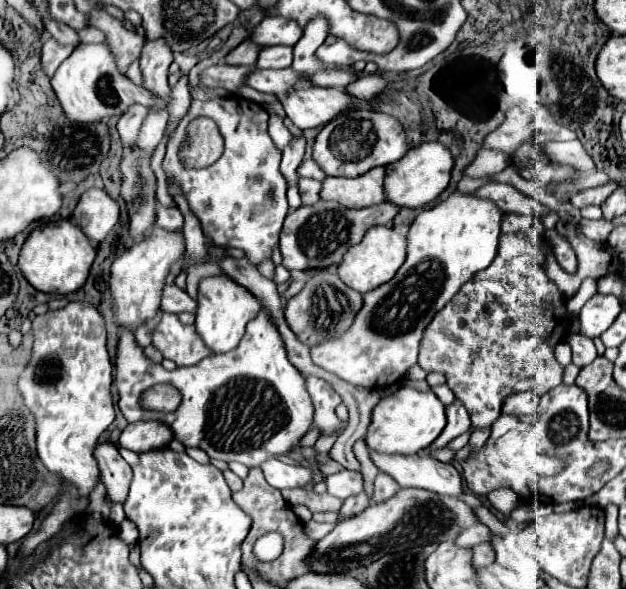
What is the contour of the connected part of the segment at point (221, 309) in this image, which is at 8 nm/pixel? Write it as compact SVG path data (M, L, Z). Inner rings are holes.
M218 274L218 276L208 276L202 278L198 284L198 310L196 310L196 330L202 336L204 344L214 352L214 354L224 354L230 352L238 342L242 340L246 324L258 316L262 310L262 304L258 298L248 292L244 286L236 284L230 276Z

